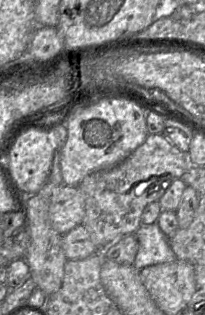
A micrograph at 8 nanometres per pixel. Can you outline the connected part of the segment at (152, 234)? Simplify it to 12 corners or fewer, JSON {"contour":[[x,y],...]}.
{"contour":[[157,222],[135,236],[137,270],[176,260]]}

